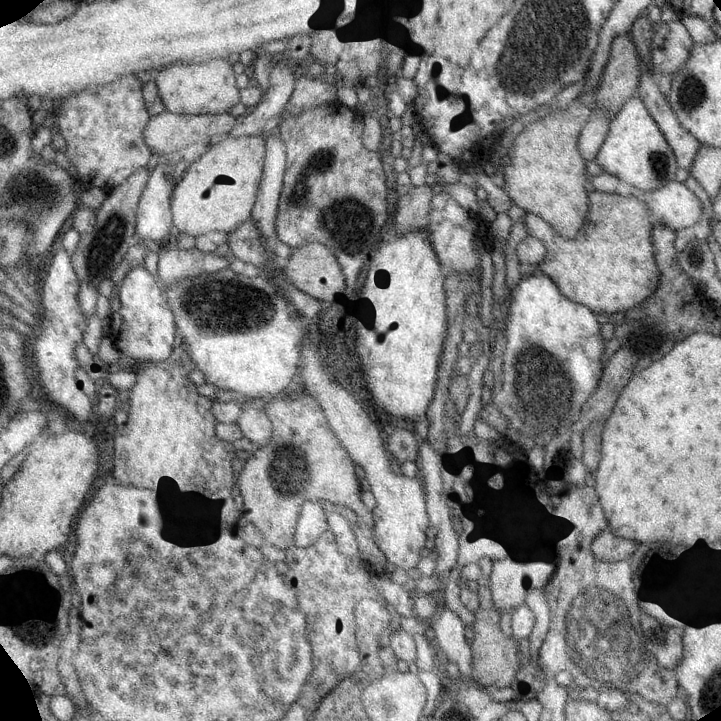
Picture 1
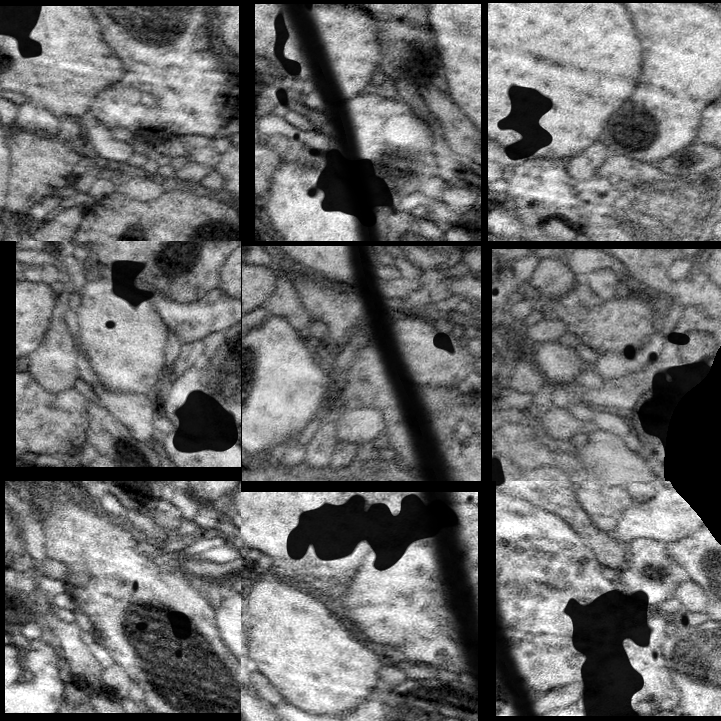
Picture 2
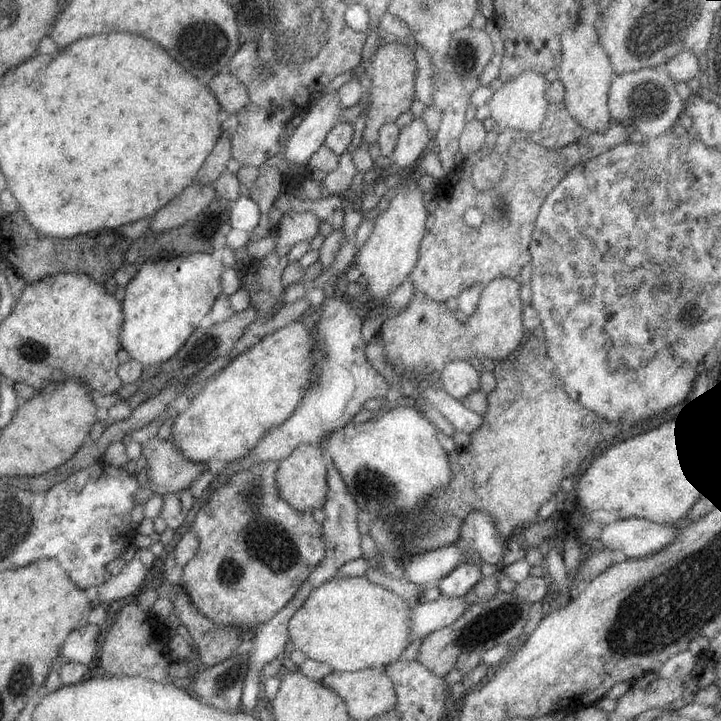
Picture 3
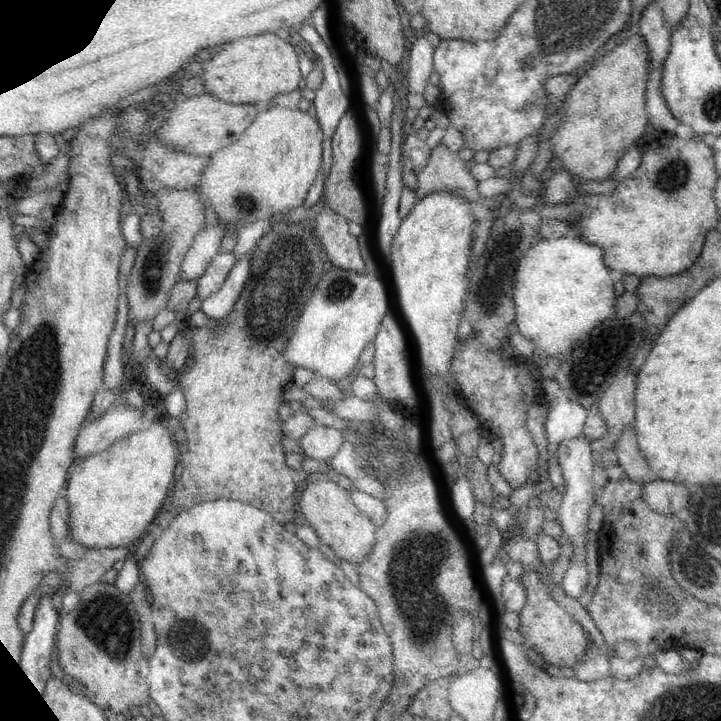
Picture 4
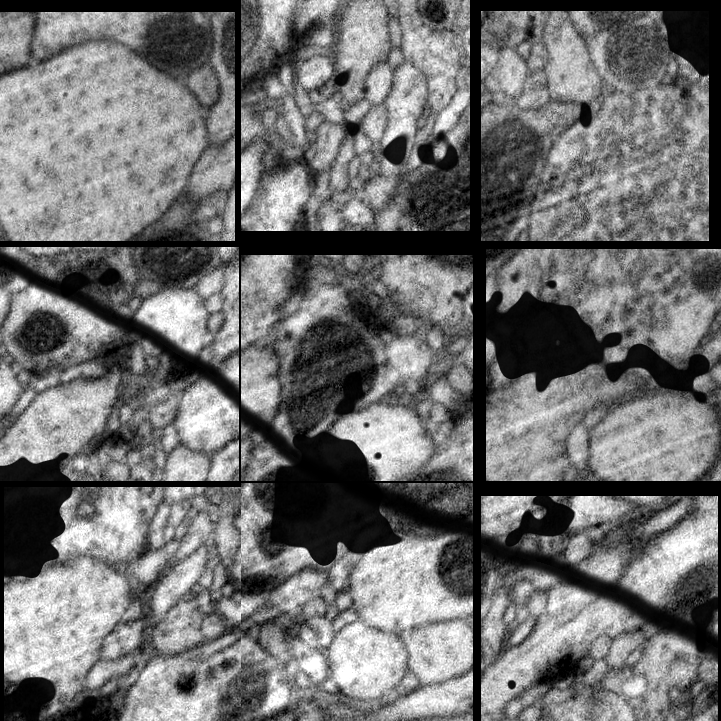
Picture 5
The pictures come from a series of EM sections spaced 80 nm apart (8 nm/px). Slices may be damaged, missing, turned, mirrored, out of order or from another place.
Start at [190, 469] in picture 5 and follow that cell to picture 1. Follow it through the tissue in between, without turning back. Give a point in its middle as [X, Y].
[413, 206]

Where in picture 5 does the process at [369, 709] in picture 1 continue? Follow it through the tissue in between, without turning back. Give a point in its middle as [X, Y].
[510, 72]

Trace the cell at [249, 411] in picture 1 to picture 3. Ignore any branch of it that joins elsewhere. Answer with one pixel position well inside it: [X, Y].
[458, 378]

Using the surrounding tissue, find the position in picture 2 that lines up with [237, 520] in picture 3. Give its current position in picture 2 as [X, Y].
[189, 231]

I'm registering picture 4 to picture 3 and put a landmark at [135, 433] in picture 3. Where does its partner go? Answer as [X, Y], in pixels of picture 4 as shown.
[494, 187]

